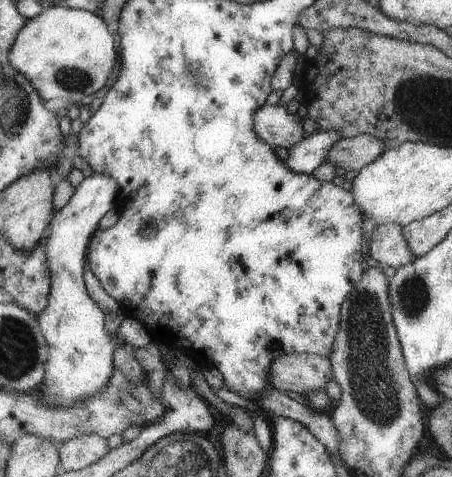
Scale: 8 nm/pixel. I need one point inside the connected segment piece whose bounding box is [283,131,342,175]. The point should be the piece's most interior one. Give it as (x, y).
(303, 157)

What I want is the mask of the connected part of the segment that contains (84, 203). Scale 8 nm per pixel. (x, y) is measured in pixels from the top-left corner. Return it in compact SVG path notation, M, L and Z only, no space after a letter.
M93 172L92 176L90 176L89 178L85 178L75 188L72 198L58 212L55 212L53 214L53 217L49 222L48 231L44 236L46 240L42 241L46 249L47 263L51 274L51 289L49 292L48 304L46 305L46 308L39 315L37 315L37 321L40 325L44 338L48 343L49 357L47 363L45 364L45 375L43 381L37 386L36 391L41 394L41 401L43 403L46 403L47 405L52 405L53 407L71 407L74 403L77 403L78 401L81 401L82 399L85 399L86 397L92 396L94 393L101 391L105 387L105 384L108 382L110 375L113 375L113 370L115 366L115 364L113 363L114 349L120 343L130 343L133 346L140 345L147 348L151 348L153 346L152 337L149 335L149 331L147 330L145 325L143 325L138 319L132 317L125 317L124 320L121 322L121 325L119 326L117 336L111 337L104 327L105 315L100 309L100 306L98 306L98 304L90 297L90 294L88 294L86 284L84 283L84 276L82 275L84 274L84 264L86 264L87 260L86 248L88 248L88 242L91 242L91 236L94 234L95 228L99 226L99 222L100 220L102 220L104 214L106 214L108 210L114 207L116 199L120 195L121 194L119 192L119 184L111 176L101 175Z

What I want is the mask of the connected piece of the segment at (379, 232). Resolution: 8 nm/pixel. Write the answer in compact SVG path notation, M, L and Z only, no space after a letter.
M384 223L376 226L372 232L369 245L370 256L377 260L380 266L393 266L395 269L411 263L414 258L408 243L405 242L403 227L396 223Z

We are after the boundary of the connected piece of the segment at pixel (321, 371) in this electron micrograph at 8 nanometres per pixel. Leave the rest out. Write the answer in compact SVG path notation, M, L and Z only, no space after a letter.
M308 353L284 354L272 362L267 372L267 380L274 389L301 395L324 388L331 378L331 360Z

